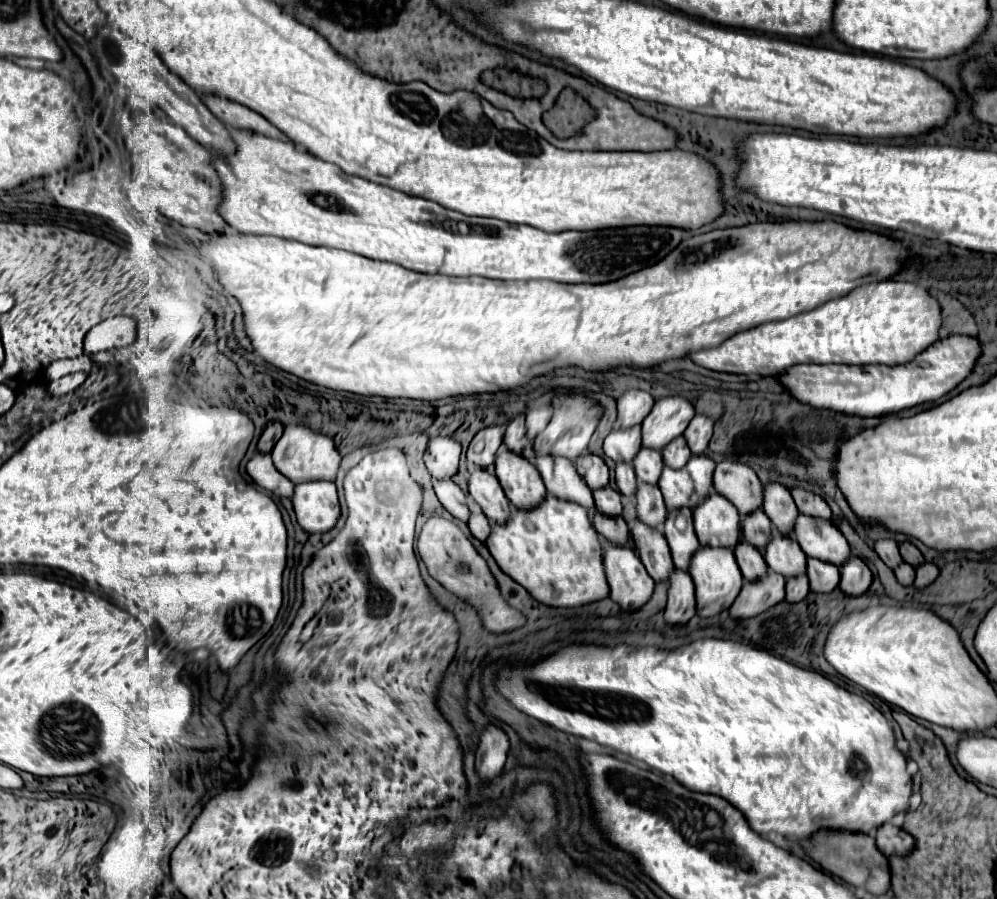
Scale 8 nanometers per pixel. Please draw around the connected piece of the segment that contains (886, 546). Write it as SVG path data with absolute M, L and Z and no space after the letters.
M880 540L880 542L876 542L876 554L892 570L904 562L902 556L900 556L900 552L898 552L898 544L892 542L892 540Z

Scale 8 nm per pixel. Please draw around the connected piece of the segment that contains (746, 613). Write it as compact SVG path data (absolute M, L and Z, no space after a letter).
M768 572L768 576L764 576L762 580L744 582L740 596L736 598L736 602L728 612L736 620L746 620L766 612L768 608L776 606L782 600L784 600L784 576Z

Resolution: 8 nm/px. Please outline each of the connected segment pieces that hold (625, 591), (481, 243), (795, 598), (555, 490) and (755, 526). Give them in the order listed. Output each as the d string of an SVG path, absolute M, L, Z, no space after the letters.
M606 544L604 566L610 584L610 598L622 610L638 610L652 598L656 582L630 546Z
M230 128L238 148L226 160L214 154L214 168L224 184L220 214L222 218L242 234L278 236L286 240L304 242L310 246L326 246L348 250L372 260L394 262L402 268L424 274L448 274L448 276L484 276L496 280L554 280L566 284L602 284L622 278L630 272L656 264L660 256L666 256L674 244L680 244L684 230L660 228L660 226L630 226L630 228L606 228L594 232L542 232L524 224L510 224L496 218L472 218L454 210L446 210L436 202L408 196L404 192L380 186L360 176L342 172L336 164L322 162L320 158L296 150L294 144L274 140L268 136L252 134L246 130Z
M804 574L804 576L796 576L796 578L788 578L788 580L786 580L786 602L790 602L790 604L802 602L802 600L806 598L808 592L810 592L810 588L808 588L806 574Z
M538 456L536 466L546 484L548 494L558 496L560 500L576 502L592 514L592 510L594 510L592 490L578 476L578 472L570 460L558 458L558 456L556 458L554 456Z
M754 512L754 516L746 516L742 520L742 538L754 548L766 548L770 542L770 520L764 512Z

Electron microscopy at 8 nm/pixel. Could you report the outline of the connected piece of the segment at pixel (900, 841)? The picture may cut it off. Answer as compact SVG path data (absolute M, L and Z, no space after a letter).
M886 822L876 830L876 844L882 854L890 856L906 856L914 848L914 838L904 834L904 830Z

